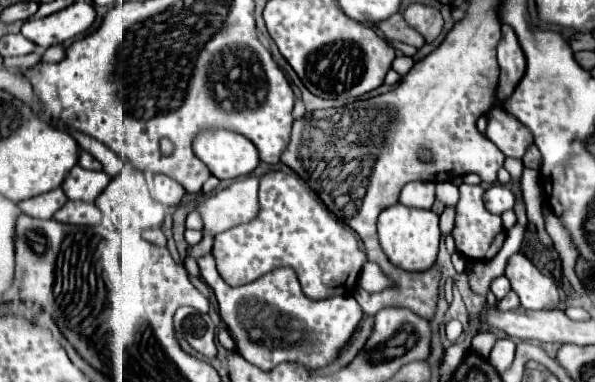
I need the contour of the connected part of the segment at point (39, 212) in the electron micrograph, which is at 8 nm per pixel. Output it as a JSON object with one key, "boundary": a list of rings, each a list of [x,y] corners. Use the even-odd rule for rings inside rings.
{"boundary":[[[53,189],[47,191],[43,195],[37,195],[33,199],[25,199],[19,203],[19,209],[29,215],[29,217],[37,217],[37,219],[51,219],[55,211],[59,211],[63,205],[67,203],[67,197],[61,189]]]}

